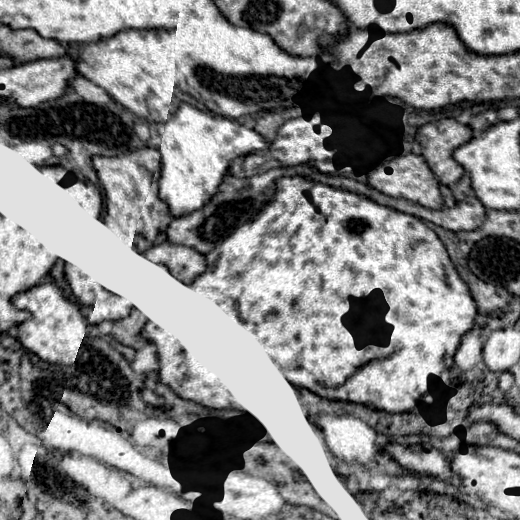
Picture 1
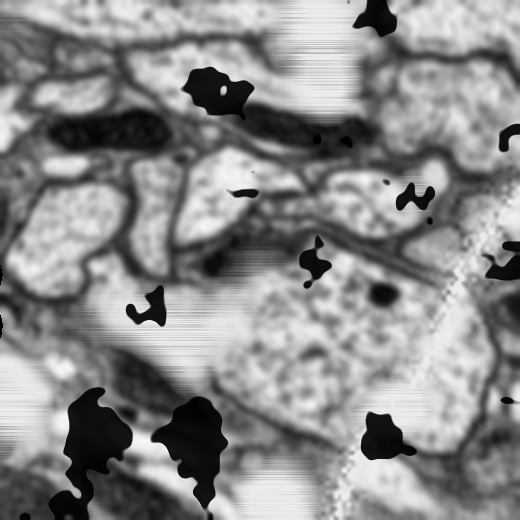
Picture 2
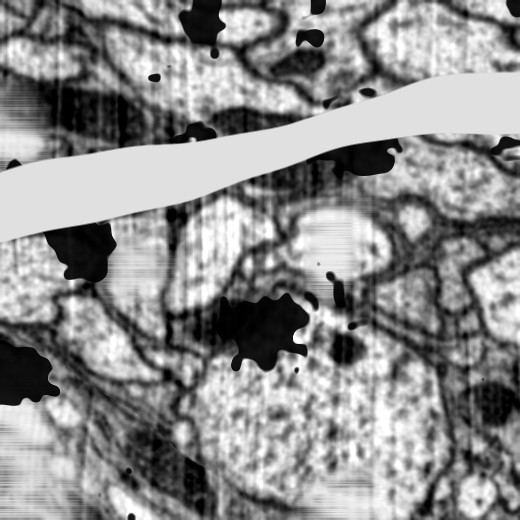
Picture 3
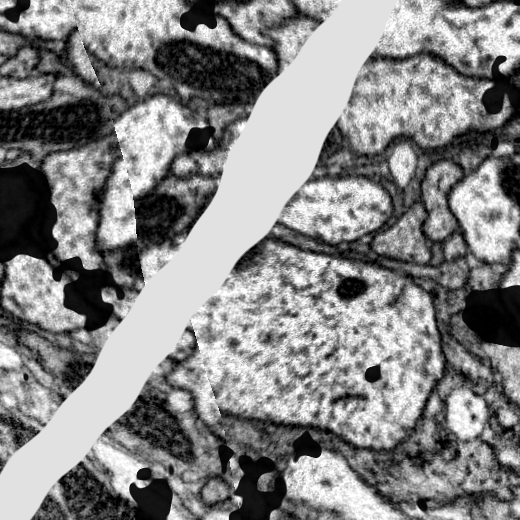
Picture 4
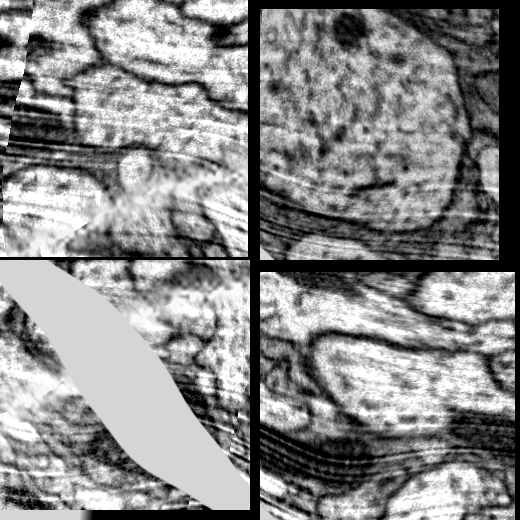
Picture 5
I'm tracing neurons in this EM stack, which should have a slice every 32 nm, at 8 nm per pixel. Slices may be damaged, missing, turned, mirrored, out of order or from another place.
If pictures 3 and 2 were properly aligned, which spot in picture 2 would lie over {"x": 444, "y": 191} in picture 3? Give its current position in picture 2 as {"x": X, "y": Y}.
{"x": 461, "y": 132}

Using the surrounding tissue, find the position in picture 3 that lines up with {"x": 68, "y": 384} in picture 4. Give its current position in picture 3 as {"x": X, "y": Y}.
{"x": 134, "y": 462}

